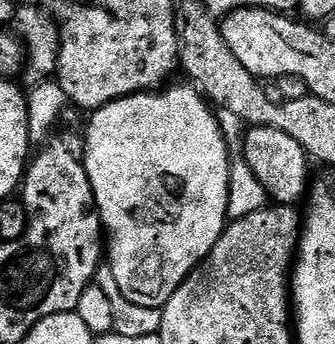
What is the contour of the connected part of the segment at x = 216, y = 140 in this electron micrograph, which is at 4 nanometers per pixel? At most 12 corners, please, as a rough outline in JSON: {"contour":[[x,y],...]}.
{"contour":[[190,84],[94,111],[82,160],[125,299],[163,309],[229,219]]}

